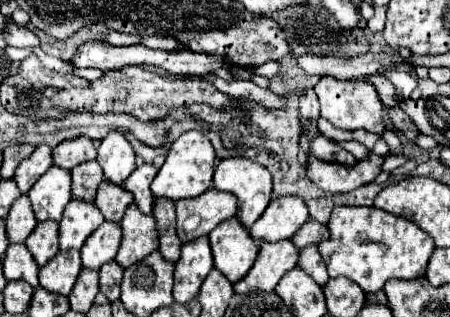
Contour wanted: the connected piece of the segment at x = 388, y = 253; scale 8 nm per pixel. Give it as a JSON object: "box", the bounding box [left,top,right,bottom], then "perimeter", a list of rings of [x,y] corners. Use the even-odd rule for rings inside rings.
{"box":[318,206,434,292],"perimeter":[[[338,206],[332,212],[328,230],[330,238],[318,244],[318,252],[328,268],[330,278],[346,276],[364,292],[378,292],[392,278],[414,280],[426,276],[434,242],[424,230],[406,218],[398,218],[374,206]]]}

